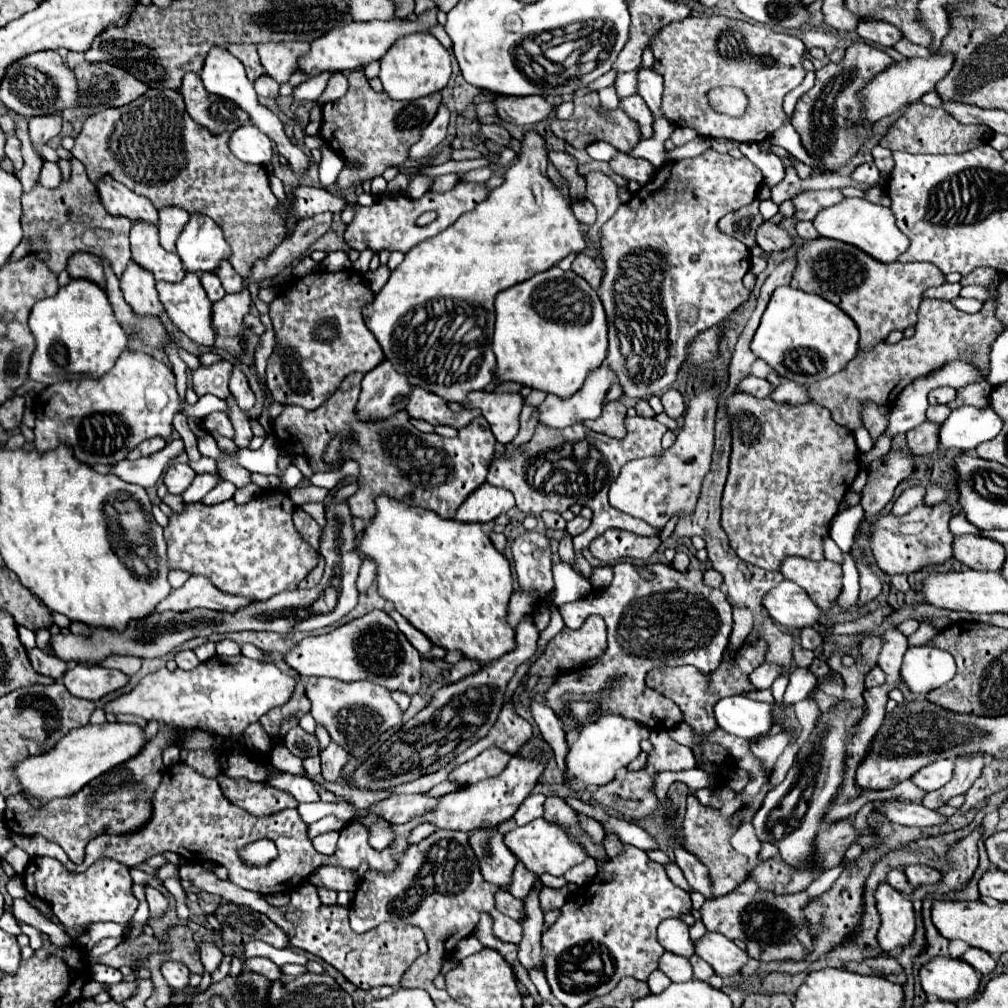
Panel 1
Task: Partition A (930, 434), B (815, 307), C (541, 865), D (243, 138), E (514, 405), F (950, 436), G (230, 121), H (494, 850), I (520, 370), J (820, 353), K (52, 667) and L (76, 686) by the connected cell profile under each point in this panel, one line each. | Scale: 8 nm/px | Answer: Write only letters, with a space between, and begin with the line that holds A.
A
B J
C
D
E
F
G
H
I
K
L

